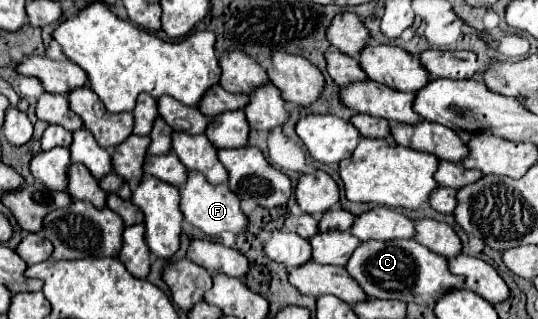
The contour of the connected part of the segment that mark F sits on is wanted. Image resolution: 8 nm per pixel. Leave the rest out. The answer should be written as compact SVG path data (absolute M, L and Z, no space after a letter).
M192 170L192 172L188 172L188 180L180 188L180 194L182 194L180 210L186 218L186 222L200 228L206 236L218 238L222 232L232 232L232 234L238 236L238 234L244 234L248 230L250 220L240 208L240 198L236 198L234 192L226 184L216 184L214 186L202 174Z

